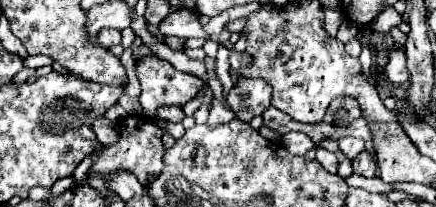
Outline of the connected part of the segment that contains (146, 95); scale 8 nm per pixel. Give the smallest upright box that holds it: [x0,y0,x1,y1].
[134,55,202,117]

